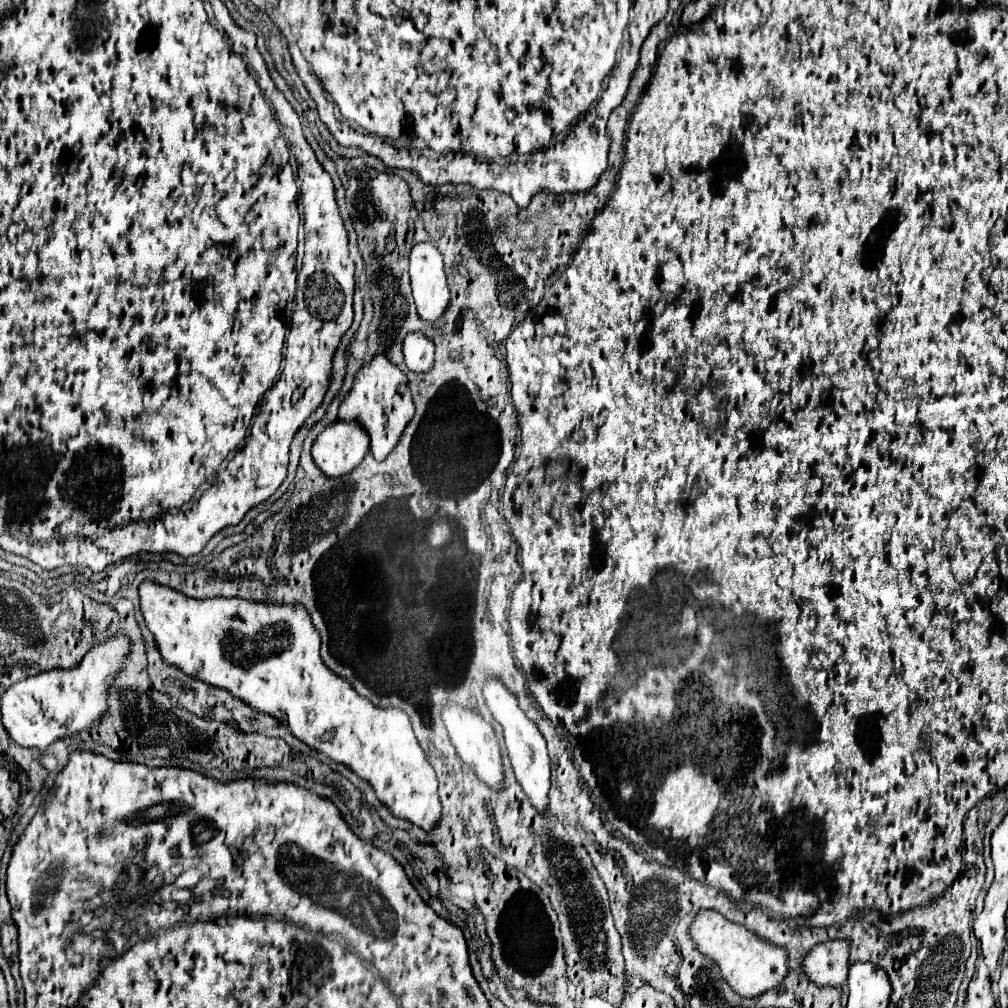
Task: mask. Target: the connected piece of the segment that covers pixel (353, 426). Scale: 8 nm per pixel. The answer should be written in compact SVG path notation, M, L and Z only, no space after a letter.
M356 420L334 422L316 438L312 460L328 478L334 478L344 476L358 466L368 450L368 432L364 432Z

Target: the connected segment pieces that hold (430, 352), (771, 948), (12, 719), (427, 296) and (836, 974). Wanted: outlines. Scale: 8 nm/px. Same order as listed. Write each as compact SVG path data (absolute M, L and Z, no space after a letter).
M410 332L402 344L404 362L412 372L428 372L434 364L434 344L420 332Z
M700 910L688 930L690 940L698 954L708 958L728 982L728 986L742 998L758 998L768 990L776 990L790 974L790 956L786 948L772 944L770 940L750 932L742 924L736 924L714 910Z
M112 636L94 644L74 668L56 668L40 672L28 680L8 688L2 696L2 722L10 738L24 746L44 752L56 740L88 732L108 712L108 696L112 682L130 662L132 644L126 636Z
M432 242L412 246L408 256L408 276L420 318L436 320L448 306L450 292L444 280L442 254Z
M830 940L816 944L802 960L802 976L818 988L844 988L848 984L850 970L850 942L848 940Z

